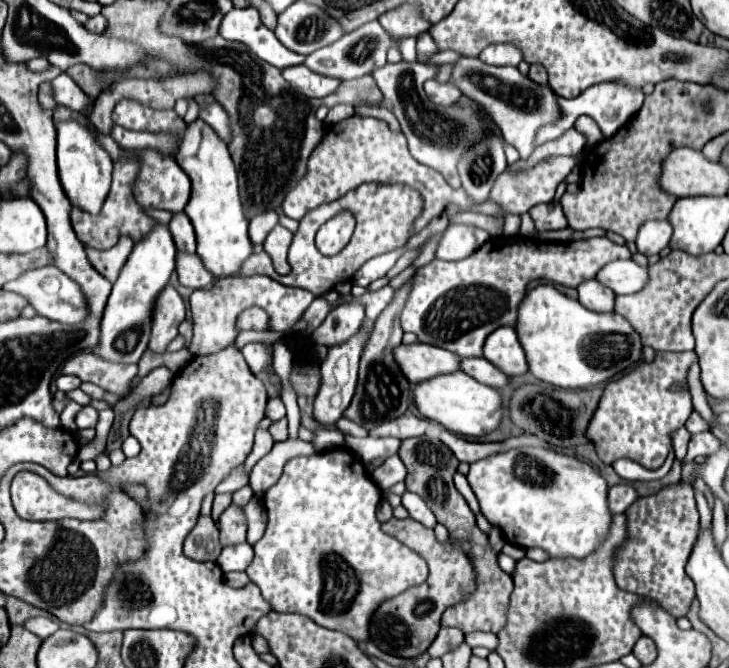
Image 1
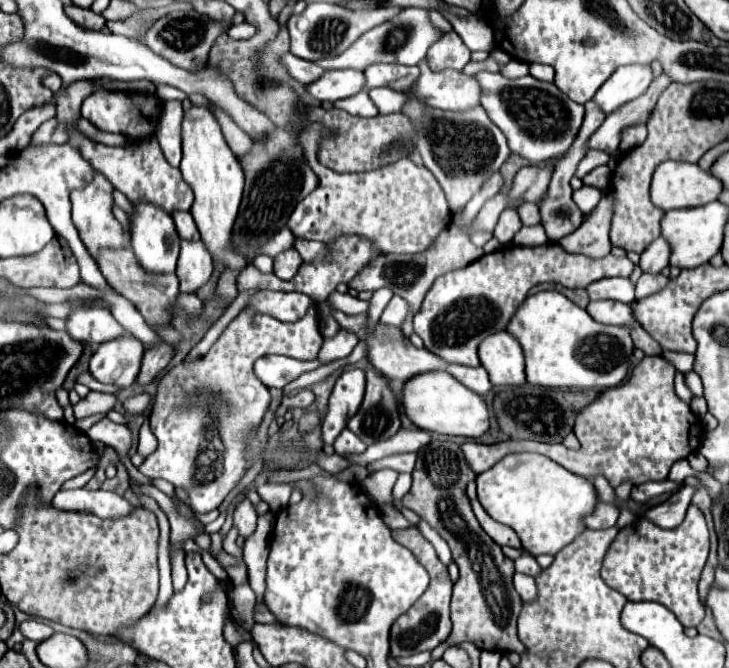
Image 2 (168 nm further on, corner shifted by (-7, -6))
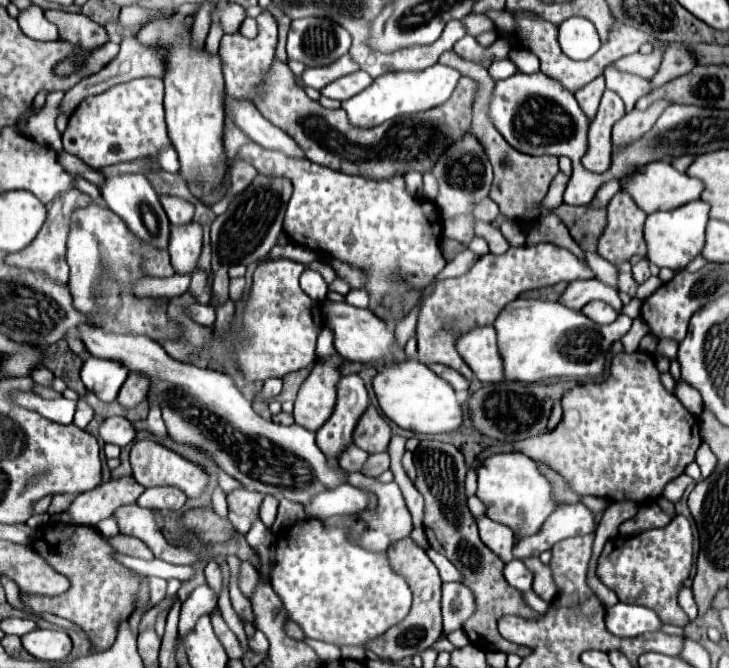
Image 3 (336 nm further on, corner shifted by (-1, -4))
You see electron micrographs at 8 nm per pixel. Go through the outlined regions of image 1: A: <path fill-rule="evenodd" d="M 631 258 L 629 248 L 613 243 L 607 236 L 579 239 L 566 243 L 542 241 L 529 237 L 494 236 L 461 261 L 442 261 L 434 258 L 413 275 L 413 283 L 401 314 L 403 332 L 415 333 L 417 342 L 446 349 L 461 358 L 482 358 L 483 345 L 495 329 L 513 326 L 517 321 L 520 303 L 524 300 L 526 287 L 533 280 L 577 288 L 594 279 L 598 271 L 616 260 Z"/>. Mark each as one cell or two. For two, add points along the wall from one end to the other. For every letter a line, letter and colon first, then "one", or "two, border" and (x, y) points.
A: one

